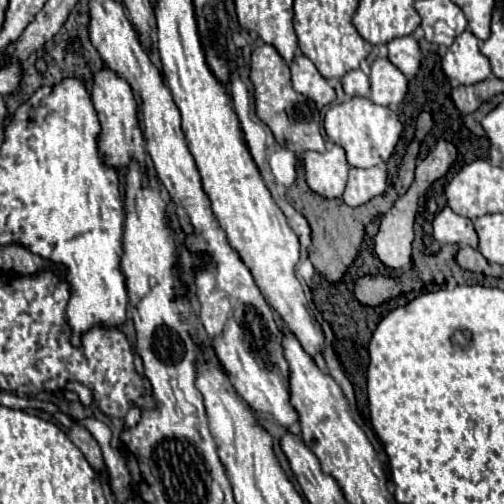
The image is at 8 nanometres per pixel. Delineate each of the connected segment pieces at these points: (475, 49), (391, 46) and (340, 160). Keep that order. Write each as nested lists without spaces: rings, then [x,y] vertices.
[[[470,30],[454,38],[454,44],[442,58],[442,70],[450,80],[458,80],[460,84],[482,82],[492,72],[490,60],[480,52],[480,40]]]
[[[402,36],[402,38],[394,38],[392,42],[388,42],[388,58],[408,78],[414,78],[414,74],[420,68],[422,54],[420,54],[418,42],[412,36]]]
[[[332,144],[326,152],[304,152],[308,186],[324,198],[340,198],[346,188],[348,162],[342,146]]]

